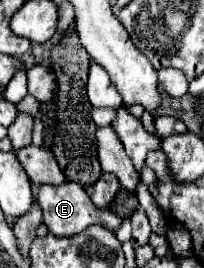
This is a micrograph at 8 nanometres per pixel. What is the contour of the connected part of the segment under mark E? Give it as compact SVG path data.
M63 183L59 187L55 185L41 185L39 187L39 205L43 209L43 223L49 227L49 231L57 237L71 237L83 229L87 229L89 225L103 225L111 231L115 231L115 227L121 225L121 217L117 217L113 211L109 209L97 209L95 203L91 201L91 197L87 195L87 191L77 185L77 183Z

